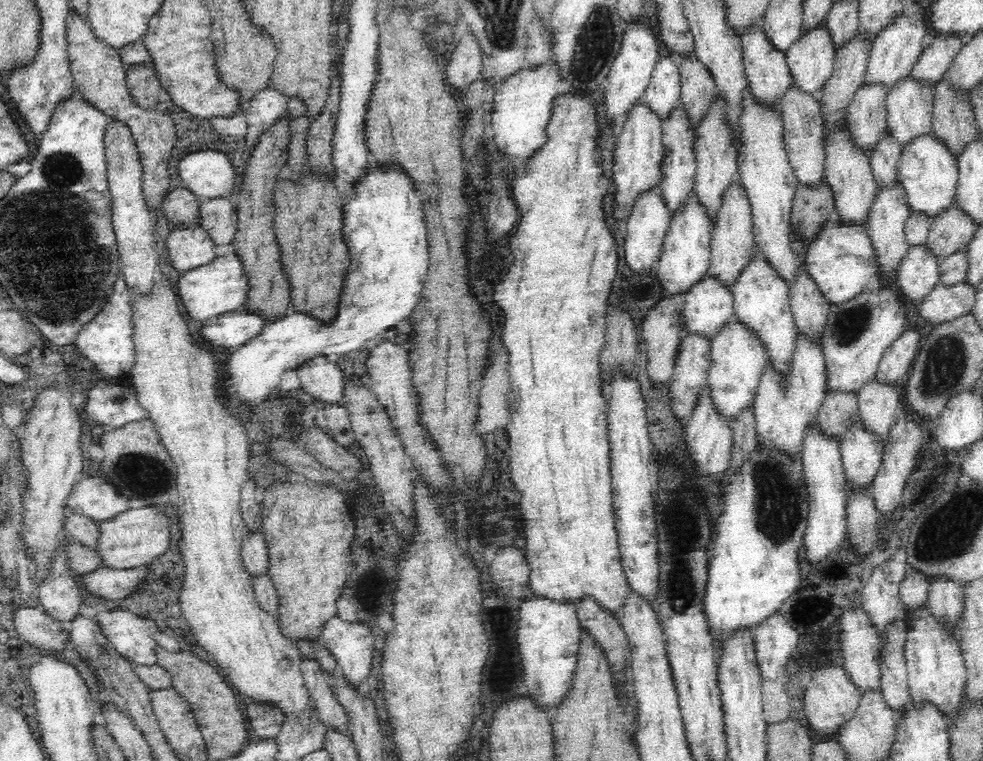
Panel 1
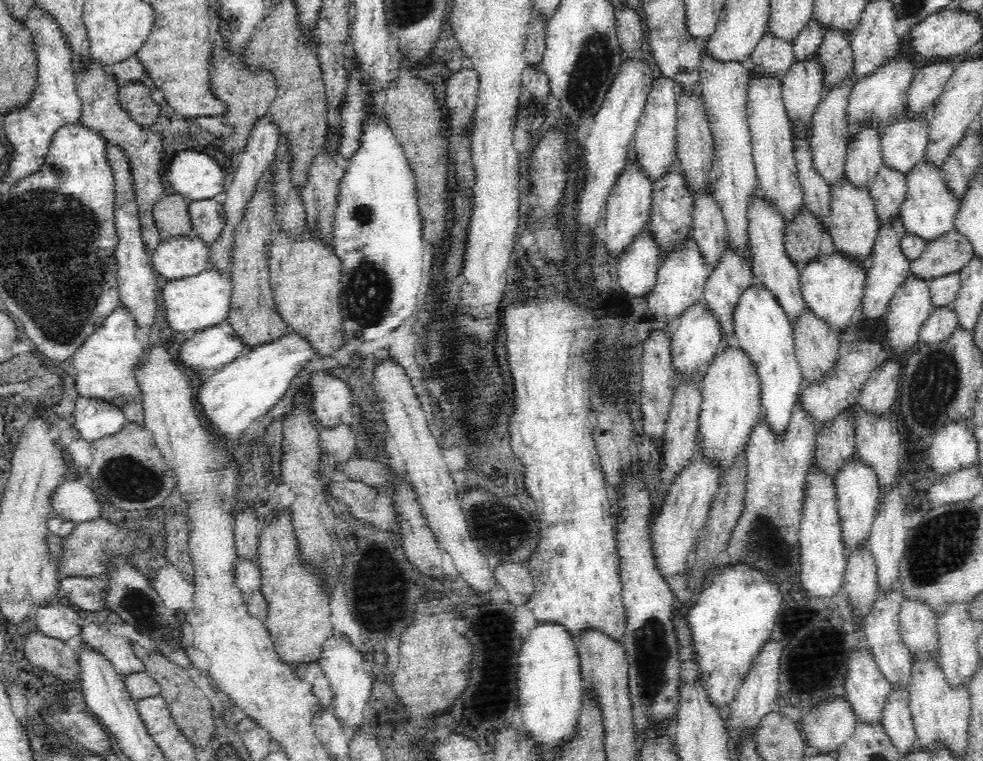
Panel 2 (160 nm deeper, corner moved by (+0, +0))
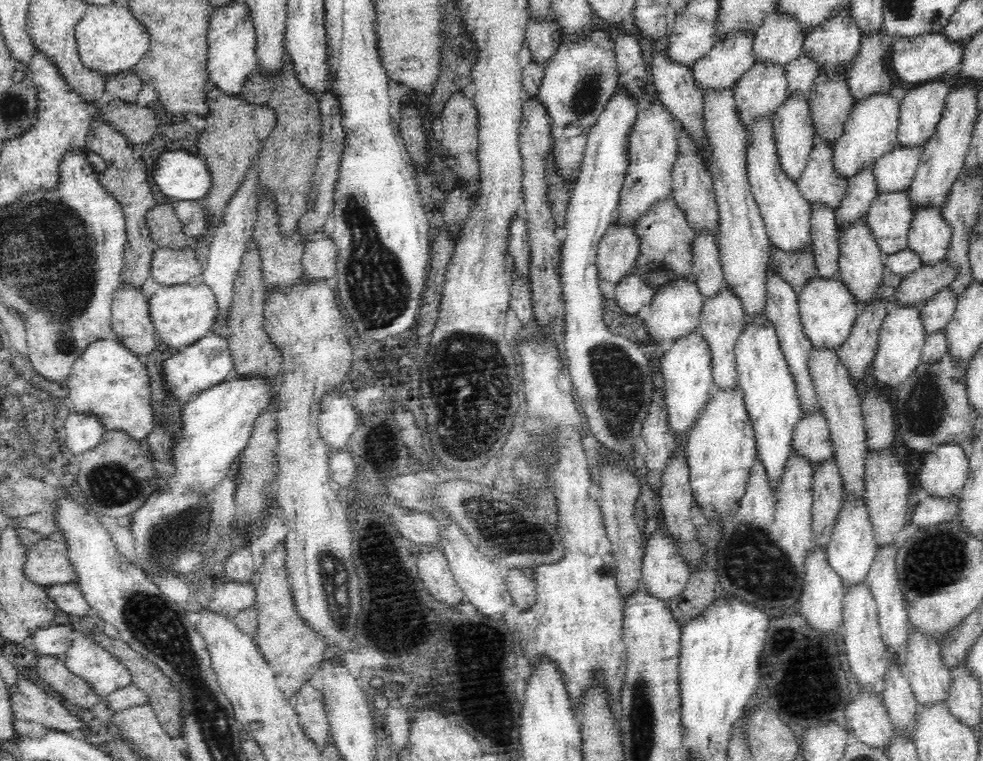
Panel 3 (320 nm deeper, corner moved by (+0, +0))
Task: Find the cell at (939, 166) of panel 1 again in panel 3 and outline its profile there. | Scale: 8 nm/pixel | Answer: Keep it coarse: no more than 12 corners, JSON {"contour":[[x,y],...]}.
{"contour":[[936,205],[913,208],[907,246],[922,264],[946,256],[952,227]]}

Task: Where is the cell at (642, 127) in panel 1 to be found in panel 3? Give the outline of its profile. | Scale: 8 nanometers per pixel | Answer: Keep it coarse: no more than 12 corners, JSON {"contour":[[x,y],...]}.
{"contour":[[614,220],[597,250],[598,276],[616,284],[640,250],[632,223]]}

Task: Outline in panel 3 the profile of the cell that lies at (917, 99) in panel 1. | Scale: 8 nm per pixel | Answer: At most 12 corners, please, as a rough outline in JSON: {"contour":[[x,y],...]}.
{"contour":[[896,143],[874,162],[878,193],[908,190],[922,145]]}

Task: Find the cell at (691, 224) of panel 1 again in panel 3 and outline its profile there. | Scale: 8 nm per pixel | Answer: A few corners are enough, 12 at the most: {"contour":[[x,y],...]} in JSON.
{"contour":[[694,274],[655,289],[646,334],[666,346],[698,327],[703,296]]}

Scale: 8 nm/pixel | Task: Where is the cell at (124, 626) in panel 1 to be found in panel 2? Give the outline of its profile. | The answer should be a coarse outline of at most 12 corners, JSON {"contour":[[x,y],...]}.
{"contour":[[89,622],[75,641],[104,653],[116,672],[146,671],[134,640]]}

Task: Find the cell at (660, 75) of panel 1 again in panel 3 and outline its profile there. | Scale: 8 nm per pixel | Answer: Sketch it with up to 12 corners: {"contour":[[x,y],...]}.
{"contour":[[643,105],[615,220],[632,223],[672,188],[680,119]]}

